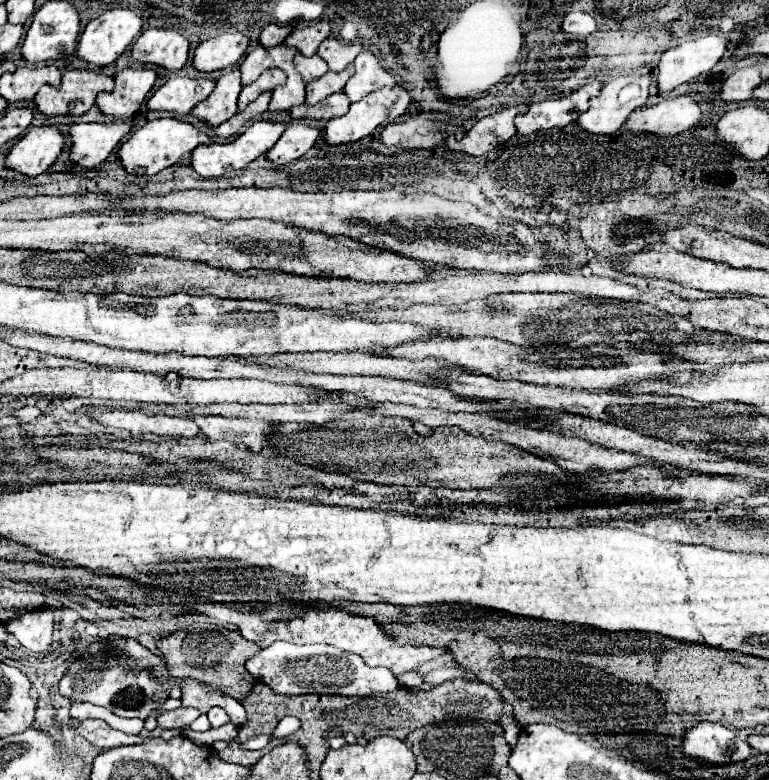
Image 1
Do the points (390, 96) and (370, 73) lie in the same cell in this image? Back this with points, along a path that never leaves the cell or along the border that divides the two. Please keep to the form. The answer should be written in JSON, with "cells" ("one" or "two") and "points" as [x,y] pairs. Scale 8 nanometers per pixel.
{"cells":"two","points":[[351,103],[360,101],[362,97],[365,97],[372,91],[377,91],[378,89],[381,89],[385,86],[393,87],[393,84],[397,84]]}

